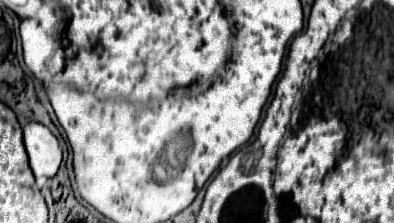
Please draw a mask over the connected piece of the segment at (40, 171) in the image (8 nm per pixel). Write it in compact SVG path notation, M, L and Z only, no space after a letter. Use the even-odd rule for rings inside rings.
M38 121L26 123L22 131L24 131L24 145L30 157L30 167L34 171L36 181L40 183L56 175L62 161L62 149L58 145L58 139L50 133L48 127L44 127Z

